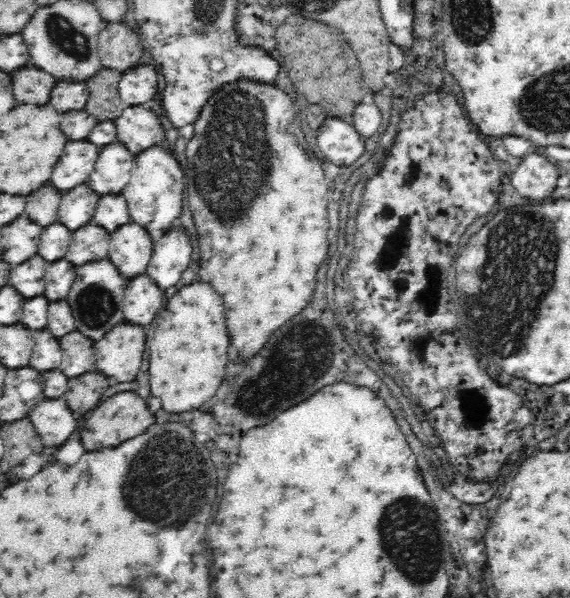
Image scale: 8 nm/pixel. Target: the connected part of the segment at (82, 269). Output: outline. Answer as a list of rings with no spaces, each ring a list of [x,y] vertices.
[[[107,257],[105,261],[99,260],[76,267],[77,279],[65,300],[71,307],[77,331],[93,341],[99,341],[115,326],[127,323],[123,317],[122,303],[130,278],[121,275]]]

